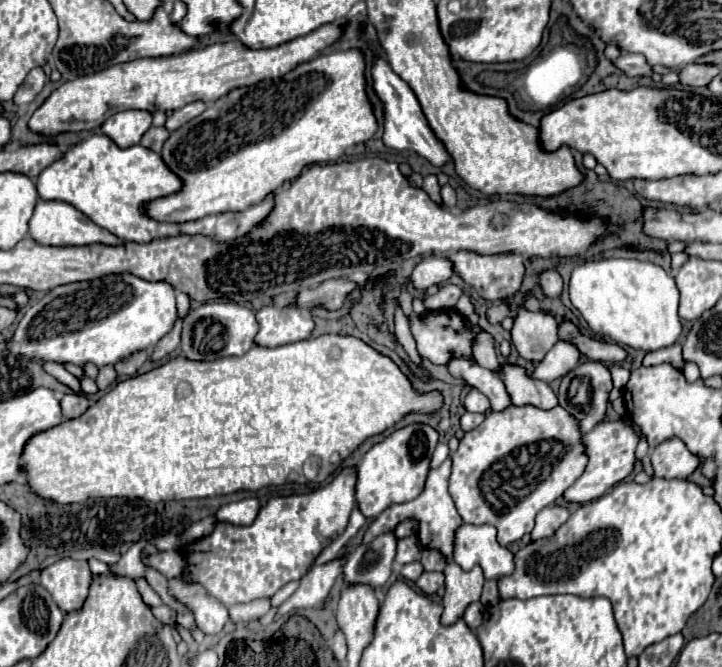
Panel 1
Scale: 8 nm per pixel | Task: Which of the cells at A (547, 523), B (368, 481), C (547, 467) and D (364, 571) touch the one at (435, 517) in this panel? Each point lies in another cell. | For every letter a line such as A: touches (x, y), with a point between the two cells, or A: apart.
A: apart
B: touches (408, 500)
C: touches (450, 494)
D: touches (378, 536)

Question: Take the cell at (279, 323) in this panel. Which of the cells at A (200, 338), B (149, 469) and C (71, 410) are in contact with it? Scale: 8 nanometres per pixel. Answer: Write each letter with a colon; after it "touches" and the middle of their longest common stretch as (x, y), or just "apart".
A: touches (257, 324)
B: touches (282, 344)
C: apart

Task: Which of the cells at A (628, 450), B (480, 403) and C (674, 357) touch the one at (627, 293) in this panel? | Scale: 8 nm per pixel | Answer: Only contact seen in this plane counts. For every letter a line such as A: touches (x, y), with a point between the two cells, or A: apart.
A: apart
B: apart
C: touches (664, 346)

